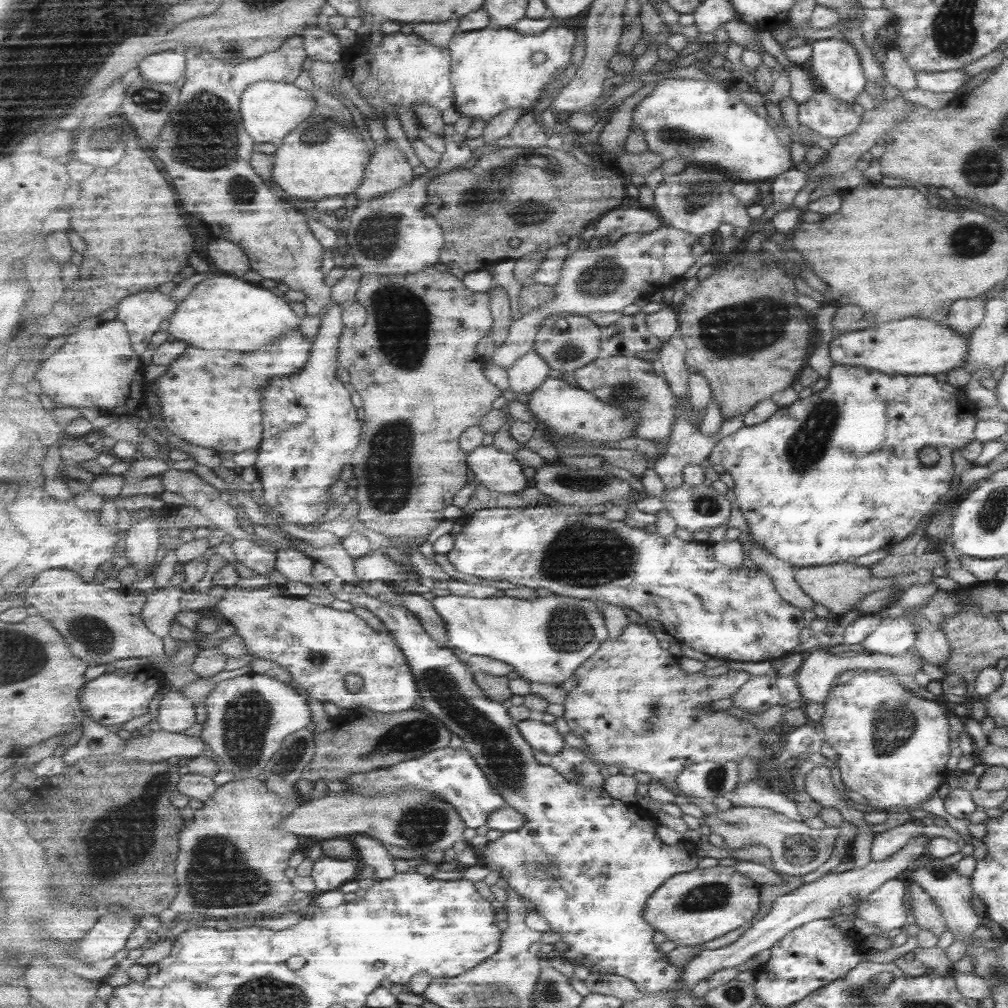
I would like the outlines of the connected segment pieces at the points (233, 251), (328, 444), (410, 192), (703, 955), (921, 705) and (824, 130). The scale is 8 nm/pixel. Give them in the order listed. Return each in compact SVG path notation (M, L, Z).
M211 240L206 245L208 255L217 266L219 273L234 277L245 276L249 268L249 256L239 248L238 244L229 240Z
M335 303L324 314L306 367L298 374L273 379L262 394L264 433L254 466L263 486L263 498L285 523L301 526L305 530L311 526L321 527L325 522L331 505L331 486L339 482L343 468L350 464L358 444L362 442L364 419L359 419L357 408L351 402L351 393L338 377L340 362L337 362L337 346L345 327L343 311L343 306Z
M435 174L419 175L409 186L358 203L348 214L351 223L344 231L344 240L349 245L356 268L364 274L405 276L441 265L439 260L445 244L442 225L426 211L429 200L427 187L433 178Z
M925 835L912 836L892 856L887 857L887 860L870 861L862 868L851 867L848 871L825 874L813 882L802 884L791 894L780 896L774 902L773 908L760 921L755 922L737 942L725 948L705 950L694 957L684 967L686 971L683 972L683 982L679 982L678 990L682 988L693 990L699 982L705 981L717 972L751 962L759 952L773 949L773 946L787 937L787 934L808 922L828 920L838 914L854 914L863 898L873 894L887 880L894 879L897 874L905 870L911 861L922 856L929 840L930 838Z
M865 671L861 674L857 673L847 684L835 685L831 689L827 700L824 702L824 715L818 726L822 728L825 734L825 743L831 746L838 755L837 764L842 772L844 786L862 795L877 811L883 811L887 806L912 808L920 802L925 802L941 786L941 782L944 782L945 762L948 762L947 758L949 758L949 724L947 724L947 718L945 718L948 713L949 709L947 706L940 705L938 702L928 701L915 693L906 691L904 686L900 685L893 675L883 675L877 671Z
M819 91L813 94L809 100L802 103L803 104L799 105L800 124L814 130L821 137L825 137L829 140L832 138L838 140L844 136L850 135L857 131L863 124L863 115L857 116L852 107L843 105L840 100L837 100L834 96L826 92Z

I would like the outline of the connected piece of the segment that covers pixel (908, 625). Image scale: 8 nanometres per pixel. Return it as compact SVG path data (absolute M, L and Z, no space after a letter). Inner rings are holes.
M907 615L897 616L895 618L885 617L878 629L875 629L863 642L864 652L886 654L895 656L907 651L912 646L916 628L912 620Z

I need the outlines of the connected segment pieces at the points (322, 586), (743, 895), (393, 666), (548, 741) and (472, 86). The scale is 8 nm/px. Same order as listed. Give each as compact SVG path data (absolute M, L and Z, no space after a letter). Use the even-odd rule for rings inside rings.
M279 549L276 552L275 568L286 579L301 581L311 586L313 592L327 592L326 584L312 577L312 568L315 560L298 550Z
M733 866L696 868L672 876L647 901L646 921L678 946L699 946L737 930L759 912L761 887Z
M236 586L227 588L225 599L216 606L219 613L236 627L236 634L246 642L249 659L266 658L280 664L291 672L299 690L308 697L315 698L321 703L332 702L338 708L353 712L357 711L358 706L383 714L417 708L417 700L421 697L417 679L393 633L387 627L381 626L380 630L375 630L352 611L311 604L304 598L275 596L267 592L265 587L248 590L240 590ZM349 675L364 678L365 685L359 692L351 692L346 685L346 678Z
M522 720L518 723L522 736L536 751L555 756L566 749L563 735L554 724L546 724L537 720Z
M561 26L535 35L511 28L485 28L477 32L457 34L449 46L456 111L461 117L471 119L471 122L489 122L510 109L521 108L525 112L534 109L546 94L547 84L552 82L553 76L571 66L575 41L578 41L577 30ZM537 52L547 57L545 62L533 62L533 54Z

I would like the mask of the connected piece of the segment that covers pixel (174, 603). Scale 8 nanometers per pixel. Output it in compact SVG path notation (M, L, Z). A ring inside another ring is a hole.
M167 585L154 589L149 593L142 620L147 628L157 636L170 636L170 630L175 620L175 614L182 612L184 591L179 585Z

